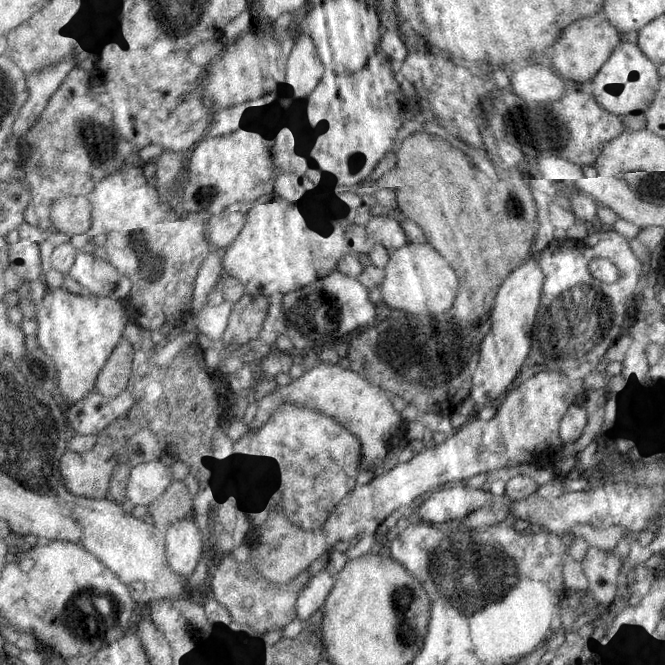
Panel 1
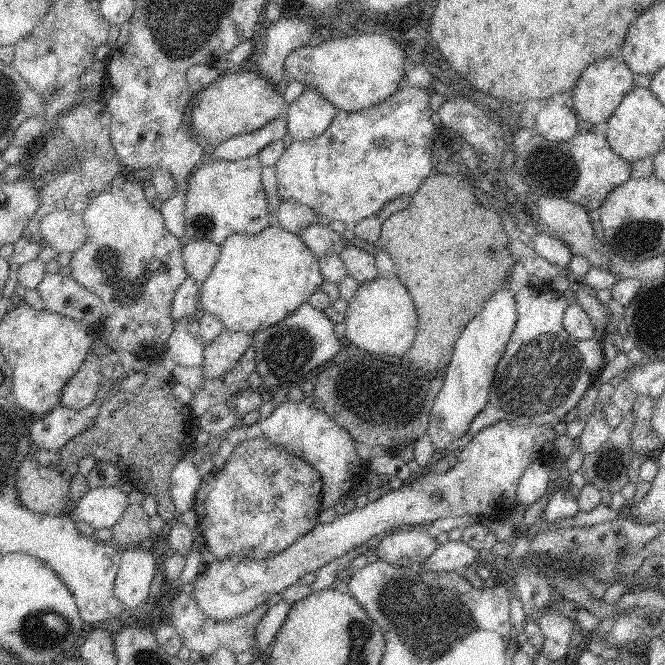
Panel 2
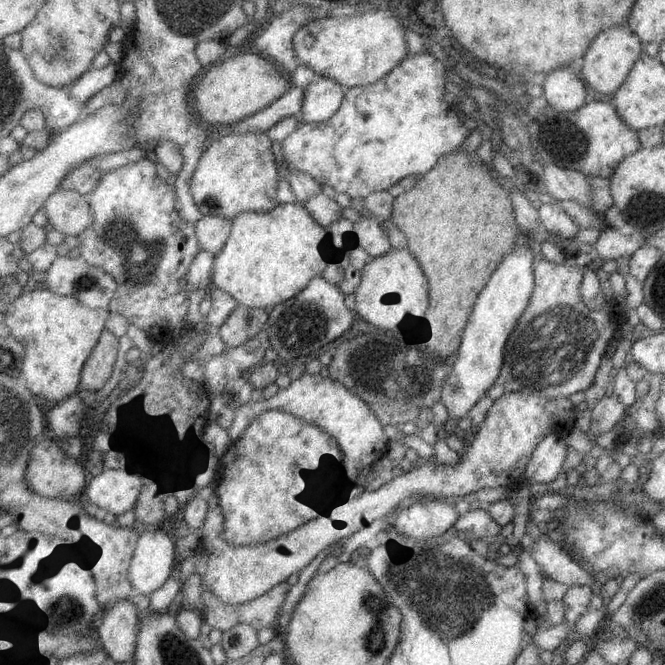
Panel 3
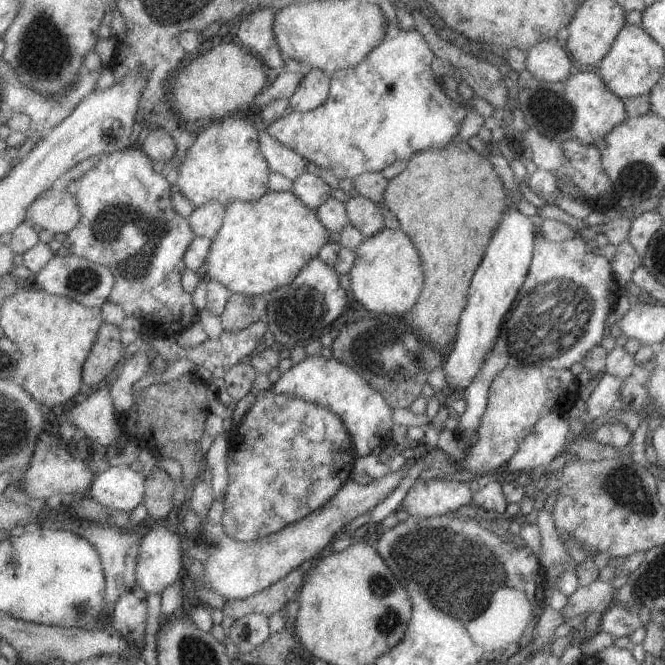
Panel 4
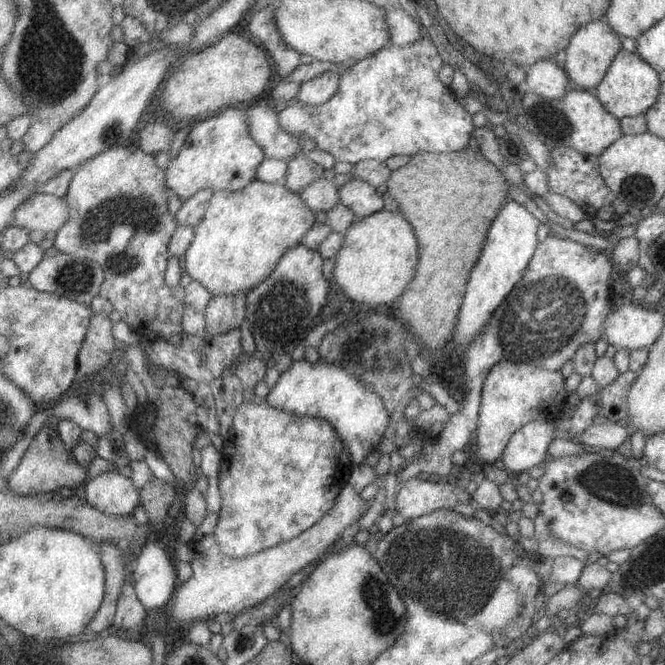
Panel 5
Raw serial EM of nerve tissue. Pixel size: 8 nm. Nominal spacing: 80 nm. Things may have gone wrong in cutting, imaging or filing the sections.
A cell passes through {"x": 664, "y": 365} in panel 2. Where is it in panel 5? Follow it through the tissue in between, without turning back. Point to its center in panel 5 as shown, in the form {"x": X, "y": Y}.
{"x": 634, "y": 328}

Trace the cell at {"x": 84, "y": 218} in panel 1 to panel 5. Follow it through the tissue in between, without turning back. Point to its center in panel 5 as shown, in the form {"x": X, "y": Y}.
{"x": 44, "y": 214}

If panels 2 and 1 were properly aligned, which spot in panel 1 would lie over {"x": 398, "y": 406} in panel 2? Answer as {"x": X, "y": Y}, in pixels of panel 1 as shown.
{"x": 439, "y": 363}

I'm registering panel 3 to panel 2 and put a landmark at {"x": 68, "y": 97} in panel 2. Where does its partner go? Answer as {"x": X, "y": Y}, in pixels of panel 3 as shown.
{"x": 80, "y": 78}

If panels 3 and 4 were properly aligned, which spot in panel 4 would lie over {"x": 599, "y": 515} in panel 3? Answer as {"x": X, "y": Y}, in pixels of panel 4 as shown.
{"x": 608, "y": 487}

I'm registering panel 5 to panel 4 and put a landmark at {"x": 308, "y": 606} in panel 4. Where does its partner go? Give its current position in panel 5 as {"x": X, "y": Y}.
{"x": 306, "y": 615}

